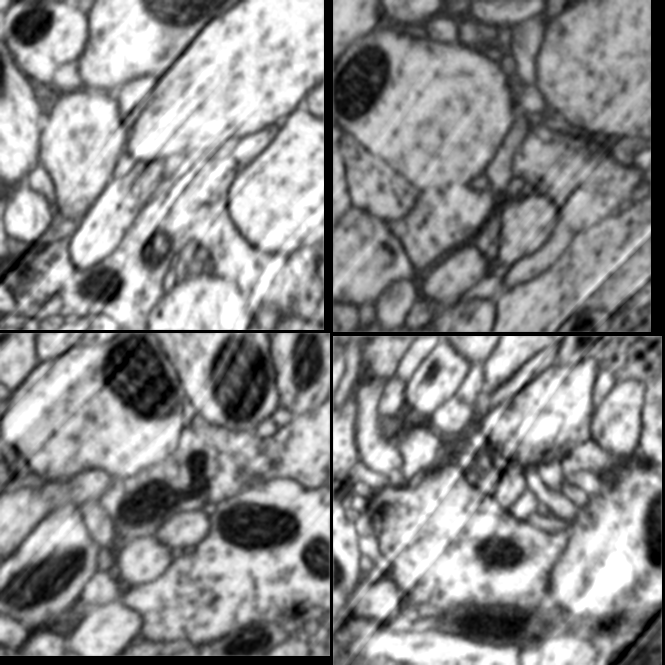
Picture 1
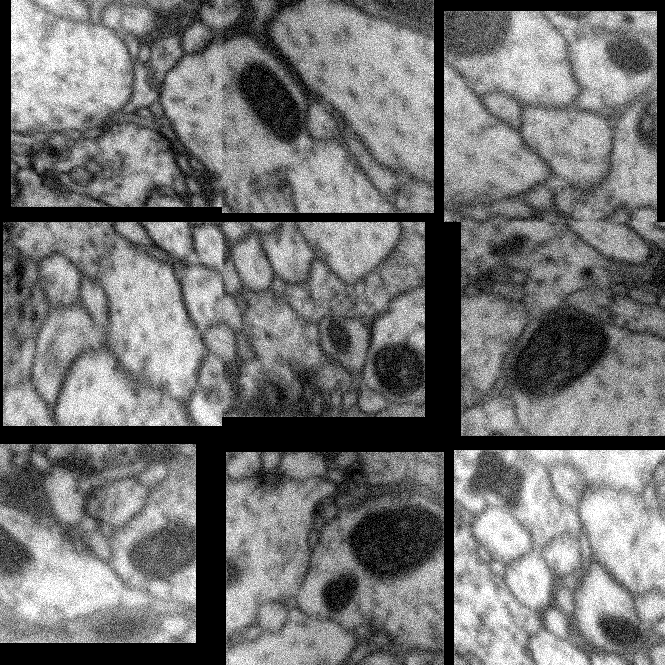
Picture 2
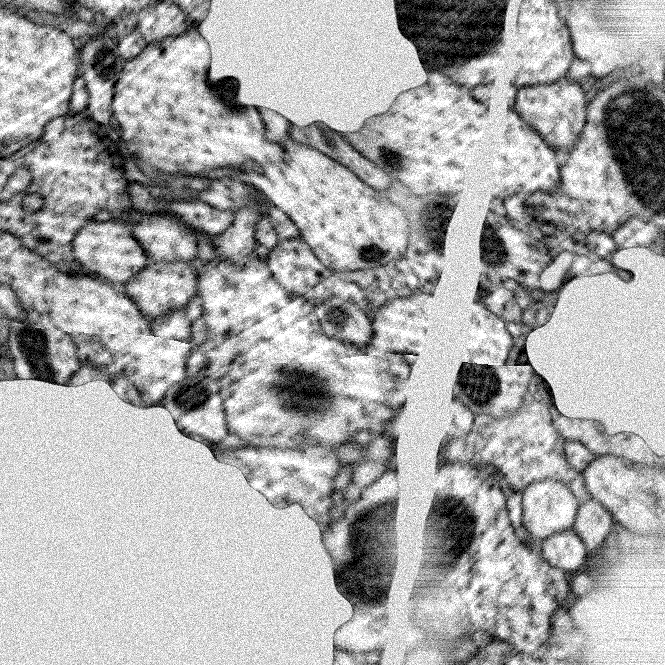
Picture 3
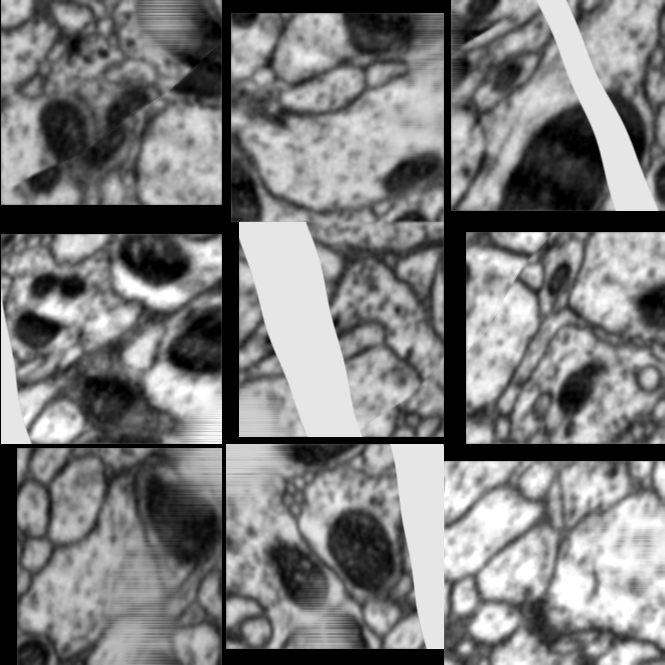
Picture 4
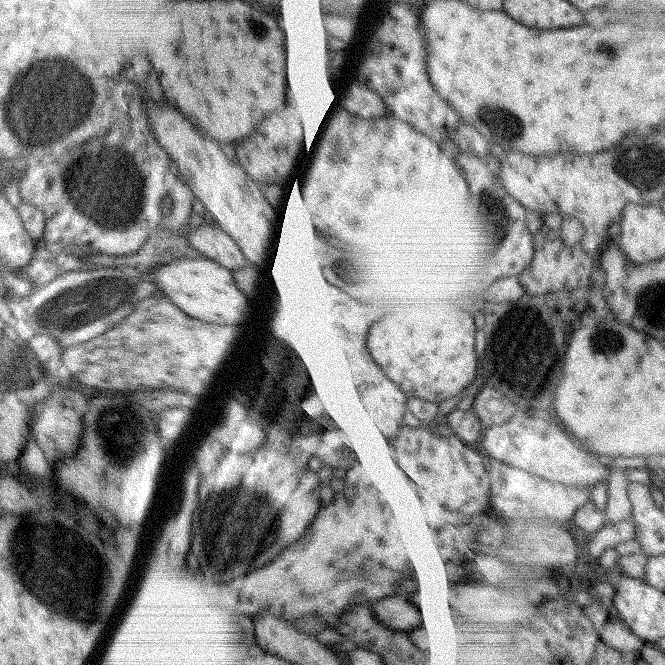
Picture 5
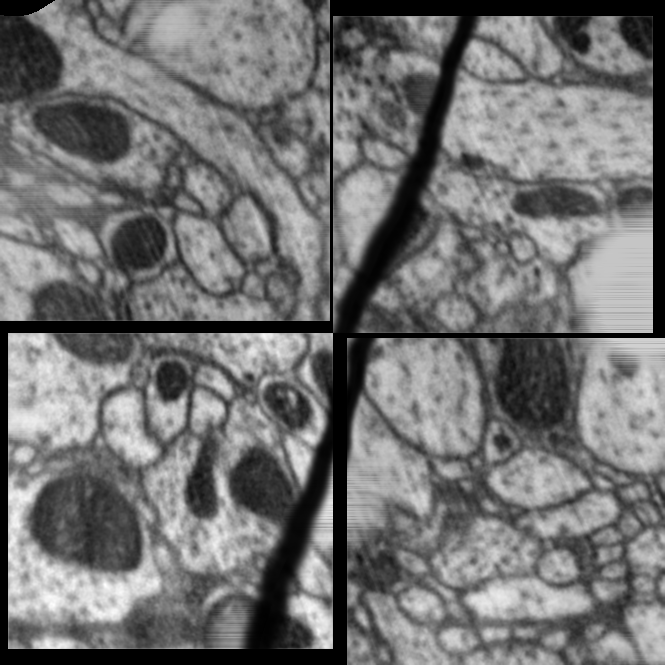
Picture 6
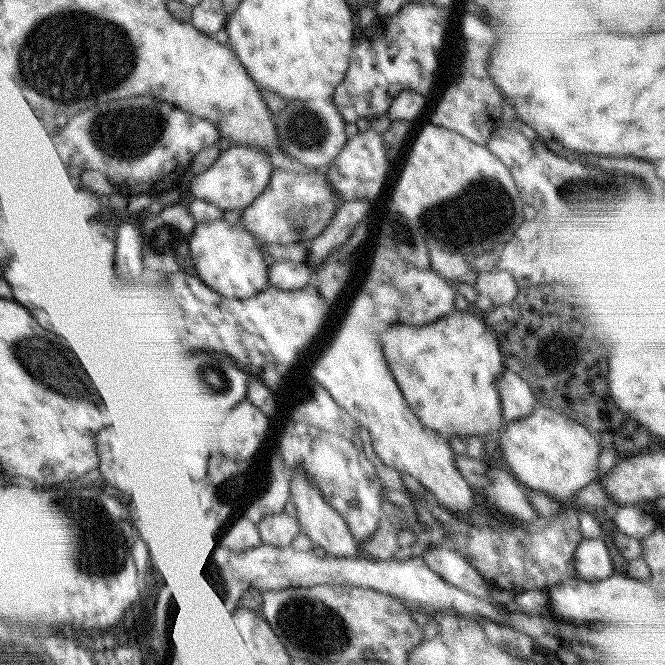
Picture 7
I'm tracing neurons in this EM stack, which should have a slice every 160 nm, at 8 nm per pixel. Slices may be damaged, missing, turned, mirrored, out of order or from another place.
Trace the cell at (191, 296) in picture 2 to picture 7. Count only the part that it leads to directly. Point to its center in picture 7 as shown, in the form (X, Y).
(296, 206)

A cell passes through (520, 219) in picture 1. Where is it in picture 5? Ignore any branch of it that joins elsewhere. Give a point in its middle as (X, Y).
(199, 285)

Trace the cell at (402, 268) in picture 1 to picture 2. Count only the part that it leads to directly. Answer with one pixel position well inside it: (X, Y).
(290, 255)

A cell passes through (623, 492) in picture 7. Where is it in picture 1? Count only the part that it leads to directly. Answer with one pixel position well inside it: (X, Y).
(182, 531)

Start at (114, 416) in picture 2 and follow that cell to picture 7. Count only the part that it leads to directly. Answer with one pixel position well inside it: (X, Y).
(244, 432)

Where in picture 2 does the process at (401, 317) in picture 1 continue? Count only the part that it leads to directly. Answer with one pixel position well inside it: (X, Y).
(254, 267)

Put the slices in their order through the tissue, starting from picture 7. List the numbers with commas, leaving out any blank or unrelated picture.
7, 6, 5, 4, 3, 2, 1

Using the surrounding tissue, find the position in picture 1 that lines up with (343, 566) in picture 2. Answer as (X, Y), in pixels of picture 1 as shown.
(321, 551)

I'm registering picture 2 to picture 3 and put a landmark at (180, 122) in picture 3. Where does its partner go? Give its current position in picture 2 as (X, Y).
(222, 124)

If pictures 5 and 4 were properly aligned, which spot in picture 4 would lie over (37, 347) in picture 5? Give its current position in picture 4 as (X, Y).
(197, 557)

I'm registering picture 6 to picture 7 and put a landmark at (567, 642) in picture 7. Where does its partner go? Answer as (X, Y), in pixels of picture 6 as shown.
(538, 637)

